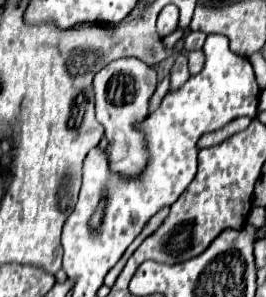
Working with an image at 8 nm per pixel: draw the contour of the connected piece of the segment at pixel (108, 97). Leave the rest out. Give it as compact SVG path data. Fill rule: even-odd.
M121 58L105 66L93 82L97 120L105 128L107 162L109 170L127 178L139 178L149 162L149 150L143 130L137 128L149 116L149 100L157 88L157 72L137 58Z

